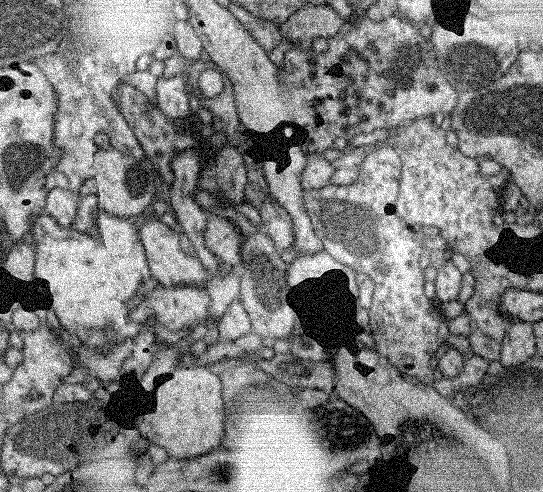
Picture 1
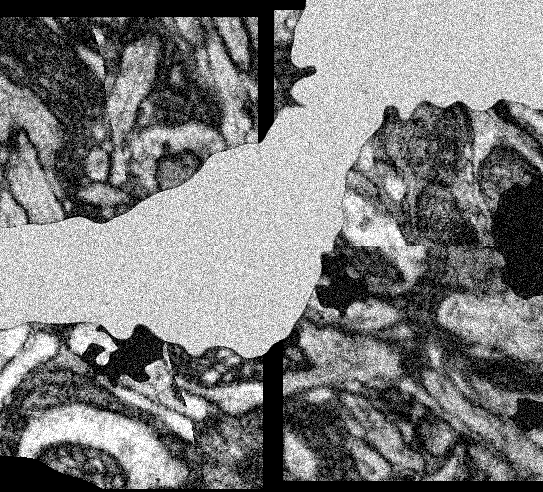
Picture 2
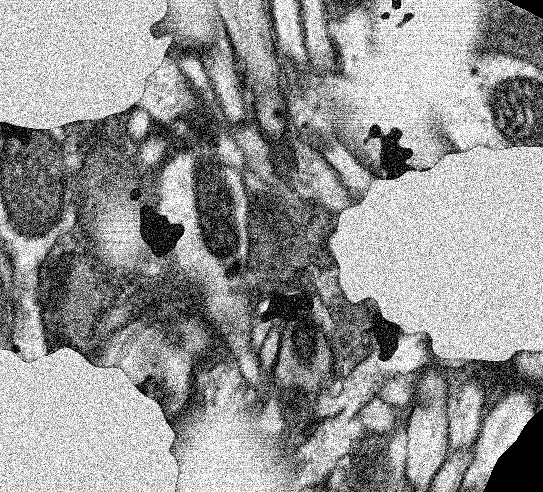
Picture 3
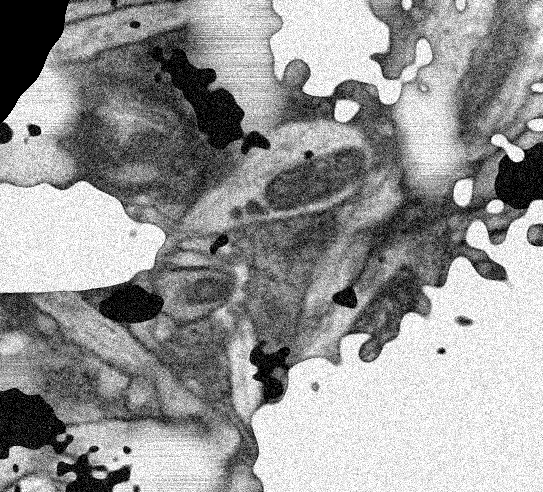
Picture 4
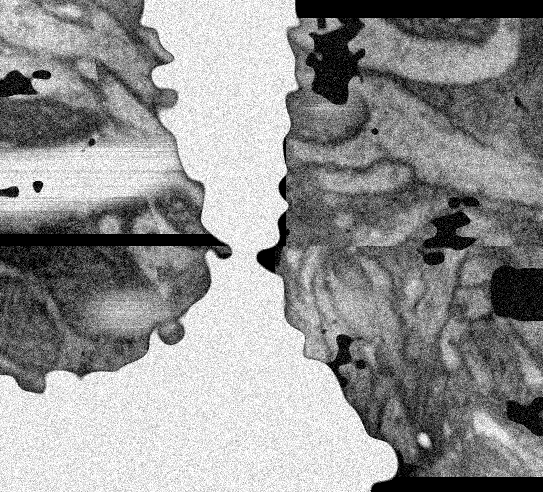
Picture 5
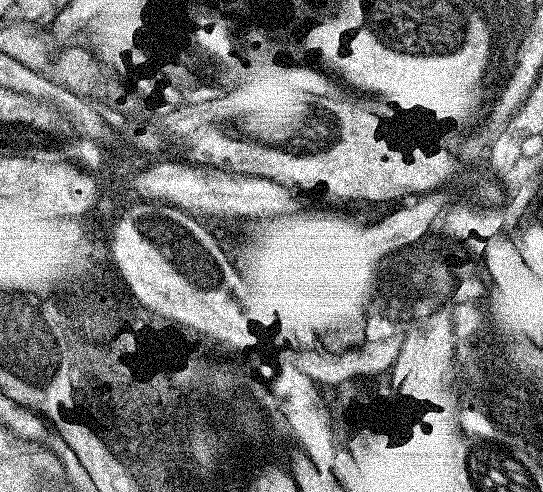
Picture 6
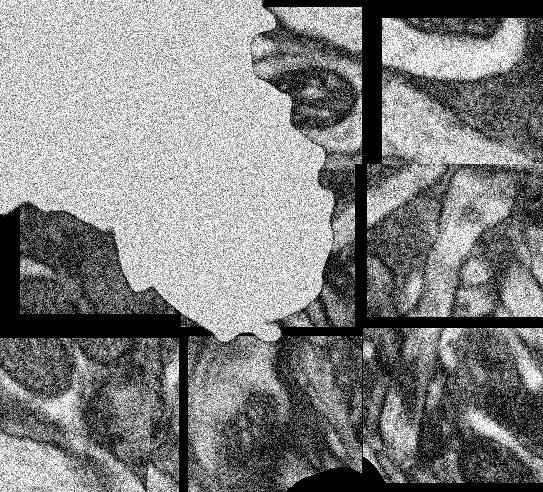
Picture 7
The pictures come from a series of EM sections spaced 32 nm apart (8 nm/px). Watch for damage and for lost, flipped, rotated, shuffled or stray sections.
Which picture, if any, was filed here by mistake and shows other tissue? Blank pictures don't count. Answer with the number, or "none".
1

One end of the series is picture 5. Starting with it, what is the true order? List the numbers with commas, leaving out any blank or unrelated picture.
5, 7, 3, 4, 6, 2

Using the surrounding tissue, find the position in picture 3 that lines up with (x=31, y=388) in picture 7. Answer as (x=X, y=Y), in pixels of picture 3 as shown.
(x=11, y=214)

